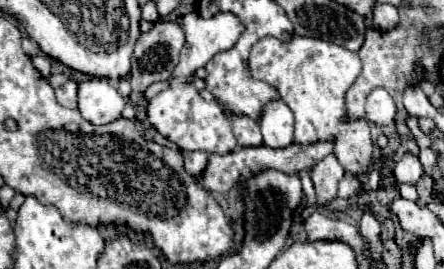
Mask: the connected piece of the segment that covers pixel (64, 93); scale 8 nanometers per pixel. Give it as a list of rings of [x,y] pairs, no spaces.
[[[70,81],[62,87],[58,87],[56,89],[56,99],[58,99],[60,105],[64,105],[68,109],[76,109],[78,107],[78,103],[76,103],[76,83]]]

